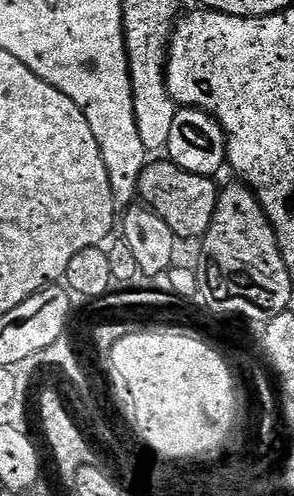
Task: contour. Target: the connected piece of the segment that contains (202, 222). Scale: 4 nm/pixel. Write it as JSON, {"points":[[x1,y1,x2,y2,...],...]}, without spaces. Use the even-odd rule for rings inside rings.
{"points":[[168,160,150,161,141,174,137,193,144,205,159,216,163,216,163,220,167,220,171,232,175,232,178,240,185,240,185,238,201,240,209,231,209,225,215,216,219,193,219,186,215,183,213,178,195,176]]}

